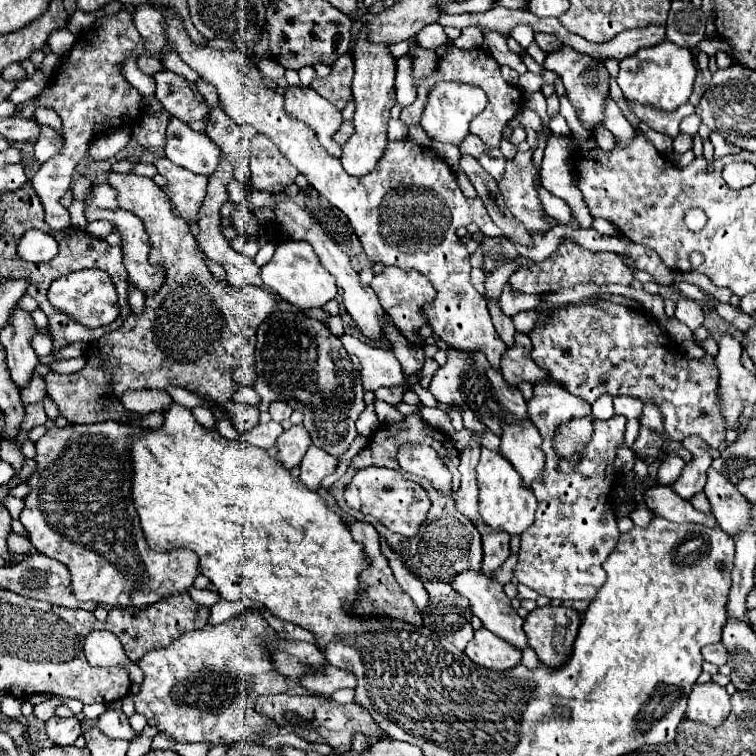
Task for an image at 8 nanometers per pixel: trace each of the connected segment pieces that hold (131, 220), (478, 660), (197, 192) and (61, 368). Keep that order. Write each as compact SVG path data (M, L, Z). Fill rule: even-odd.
M86 206L84 216L86 216L88 222L108 220L108 222L116 224L116 230L122 234L122 250L124 250L124 266L126 266L126 272L128 272L128 282L134 288L138 288L144 296L154 296L154 292L164 284L164 272L148 262L148 258L150 258L150 240L148 240L146 232L144 232L142 220L138 216L134 216L132 212L126 212L122 208L112 212L112 210L96 208L96 206Z
M486 628L474 632L474 638L468 642L464 652L474 664L488 670L510 670L522 658L522 652L518 652L518 648L506 644L506 640L500 640Z
M164 156L156 158L154 166L158 168L158 174L166 176L168 180L168 184L162 190L166 192L172 204L172 212L188 224L198 222L208 178L194 176L192 172L186 172L186 168L178 168Z
M70 358L70 360L58 360L54 364L50 364L52 372L60 372L60 374L74 374L78 370L82 370L86 366L86 358Z

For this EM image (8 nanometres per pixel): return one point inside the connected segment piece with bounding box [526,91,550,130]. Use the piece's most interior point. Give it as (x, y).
(536, 101)

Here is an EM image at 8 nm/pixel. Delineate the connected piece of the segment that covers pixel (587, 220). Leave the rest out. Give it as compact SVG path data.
M556 134L550 136L548 146L544 150L542 172L540 172L542 186L550 194L562 198L570 206L580 228L592 228L594 218L582 198L582 192L576 188L574 178L572 178L574 148L570 144L574 144L572 138L564 138L564 136L556 136Z

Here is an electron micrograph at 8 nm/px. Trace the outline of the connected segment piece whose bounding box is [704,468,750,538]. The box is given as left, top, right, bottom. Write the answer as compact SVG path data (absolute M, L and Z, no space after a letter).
M710 468L704 494L712 504L712 512L720 528L732 538L742 534L750 524L750 502L736 490L736 486L730 484L726 476Z

